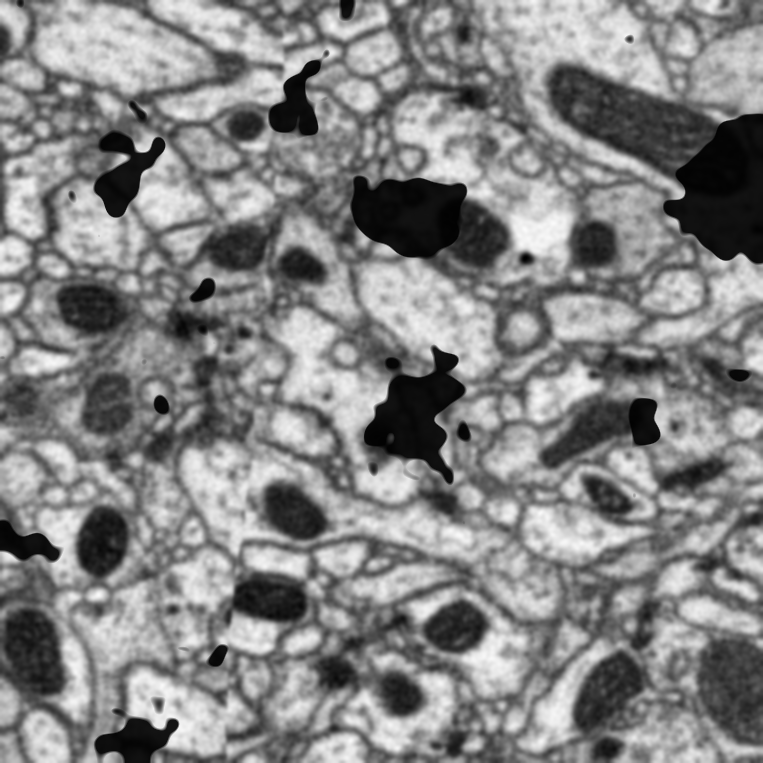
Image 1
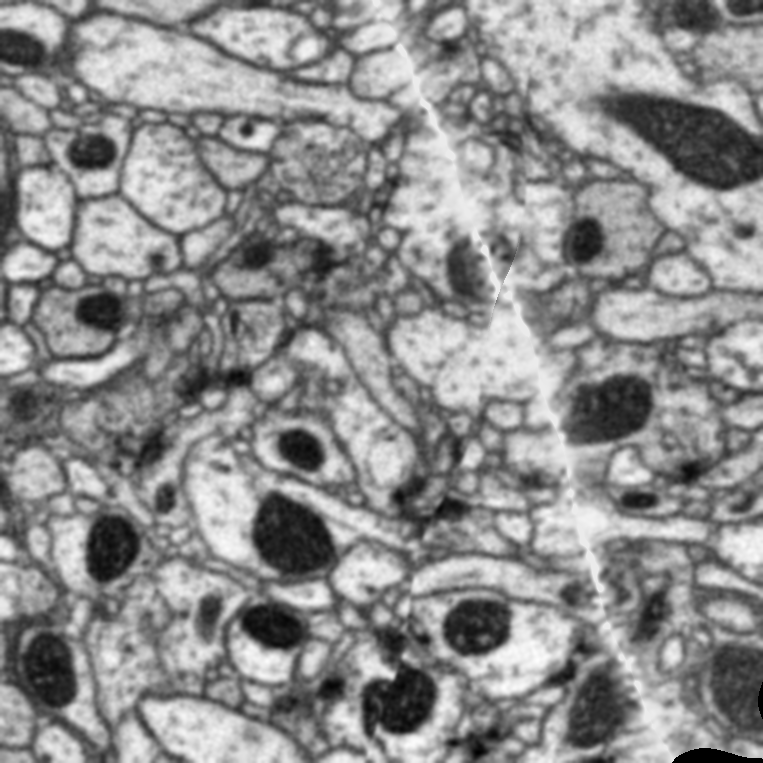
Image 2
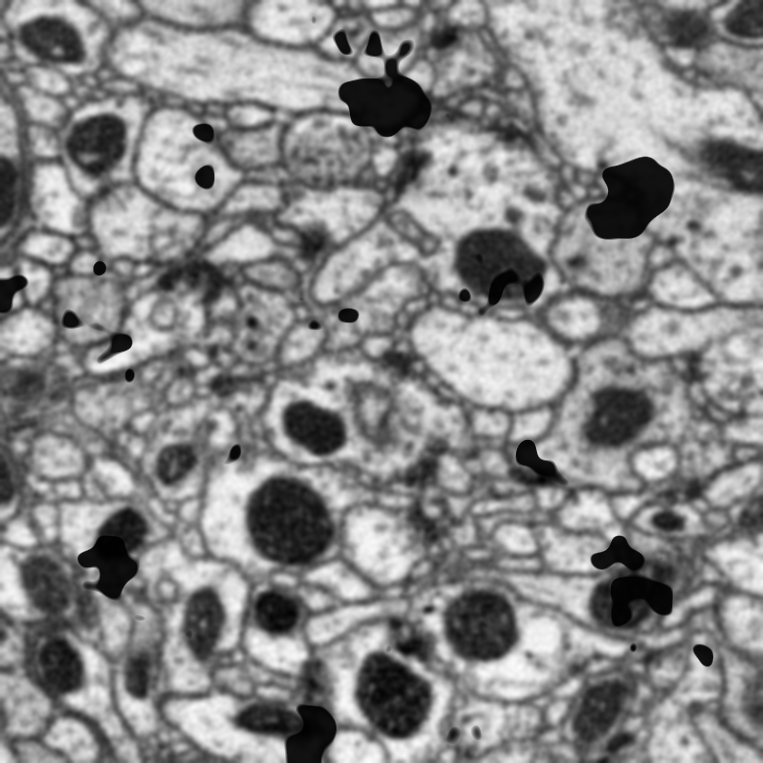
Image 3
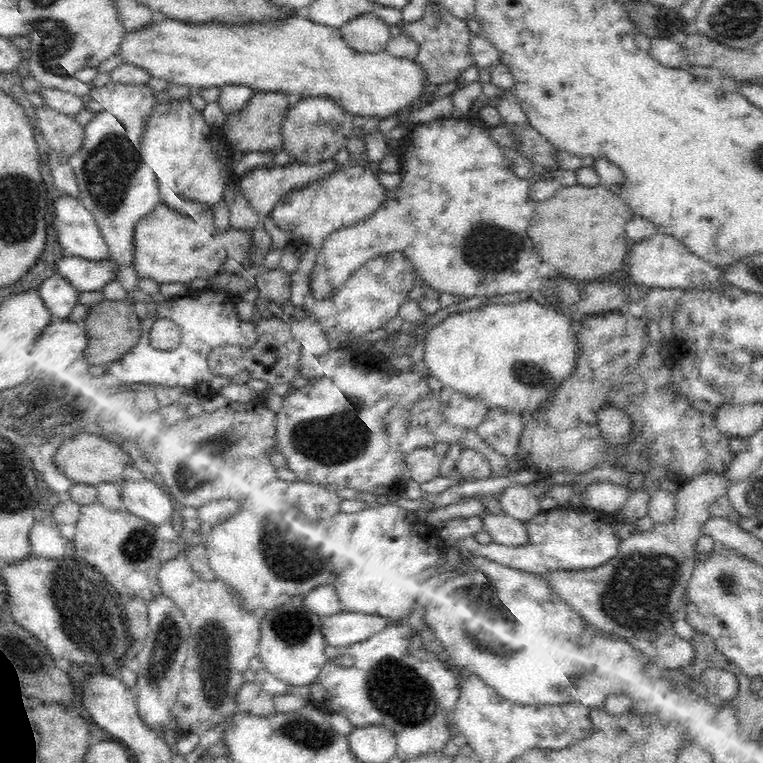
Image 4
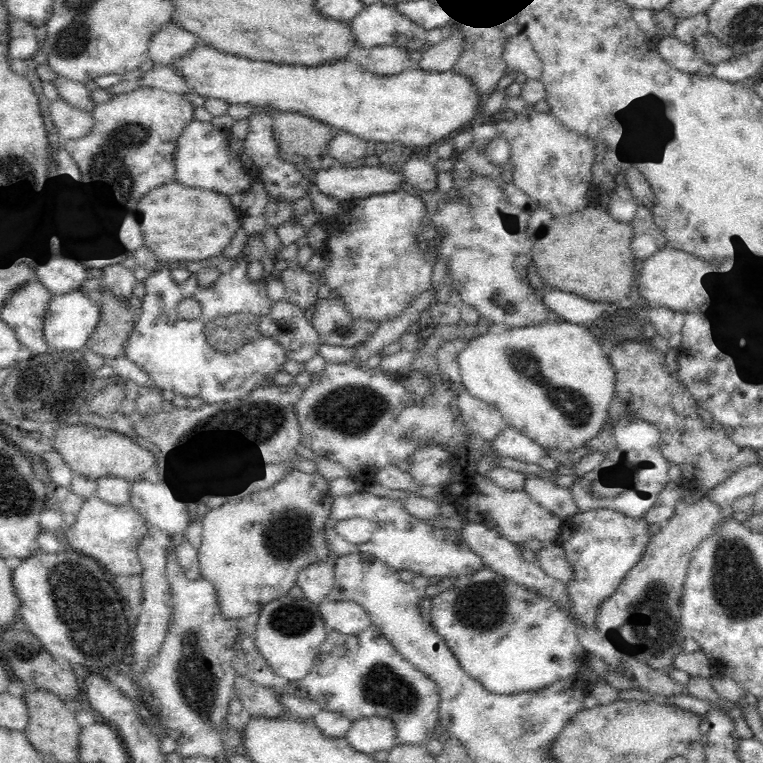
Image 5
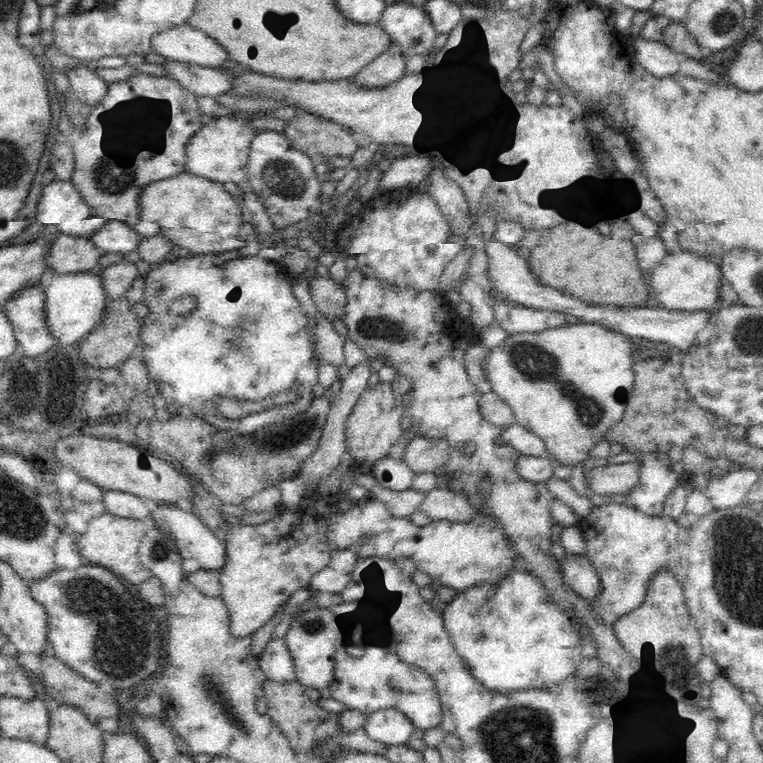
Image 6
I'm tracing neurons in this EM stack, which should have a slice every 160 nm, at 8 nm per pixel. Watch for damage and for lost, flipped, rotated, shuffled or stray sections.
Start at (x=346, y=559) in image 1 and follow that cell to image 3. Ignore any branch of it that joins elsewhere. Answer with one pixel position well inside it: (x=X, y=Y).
(x=384, y=546)

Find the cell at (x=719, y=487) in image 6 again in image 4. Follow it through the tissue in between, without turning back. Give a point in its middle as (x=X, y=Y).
(x=761, y=443)

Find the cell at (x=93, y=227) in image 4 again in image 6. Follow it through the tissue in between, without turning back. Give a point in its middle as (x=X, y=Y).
(x=60, y=210)

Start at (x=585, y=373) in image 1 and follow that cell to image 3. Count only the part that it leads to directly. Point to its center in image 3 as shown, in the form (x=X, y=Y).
(x=528, y=426)

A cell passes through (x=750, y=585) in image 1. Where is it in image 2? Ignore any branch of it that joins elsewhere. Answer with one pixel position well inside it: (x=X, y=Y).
(x=710, y=574)

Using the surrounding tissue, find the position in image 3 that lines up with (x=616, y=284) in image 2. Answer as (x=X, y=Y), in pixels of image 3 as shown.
(x=616, y=300)

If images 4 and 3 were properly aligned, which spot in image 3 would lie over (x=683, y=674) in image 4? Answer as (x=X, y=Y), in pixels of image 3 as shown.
(x=683, y=677)

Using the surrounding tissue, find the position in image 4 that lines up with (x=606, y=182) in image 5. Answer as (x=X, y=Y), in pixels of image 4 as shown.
(x=589, y=168)

